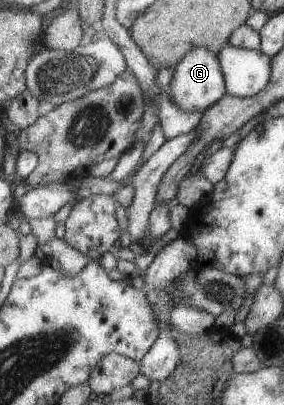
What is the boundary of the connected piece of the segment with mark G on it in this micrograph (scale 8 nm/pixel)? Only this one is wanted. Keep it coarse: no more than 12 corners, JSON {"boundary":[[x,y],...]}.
{"boundary":[[195,48],[167,90],[178,108],[206,112],[227,94],[218,54]]}

